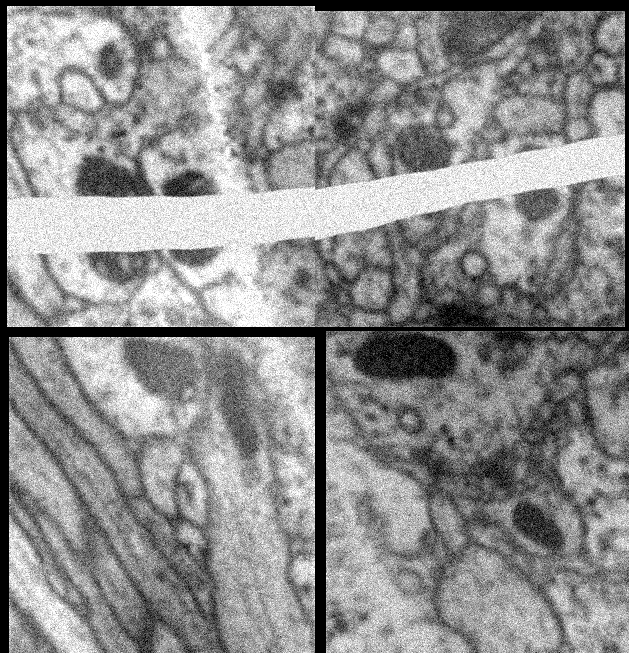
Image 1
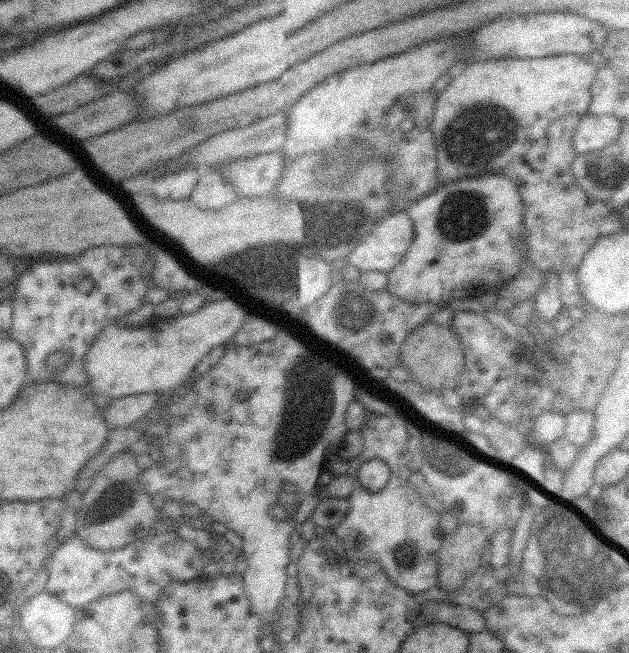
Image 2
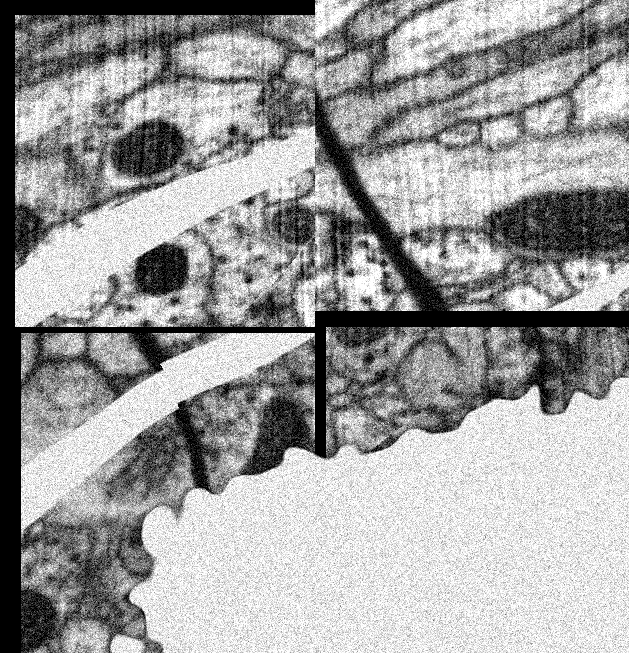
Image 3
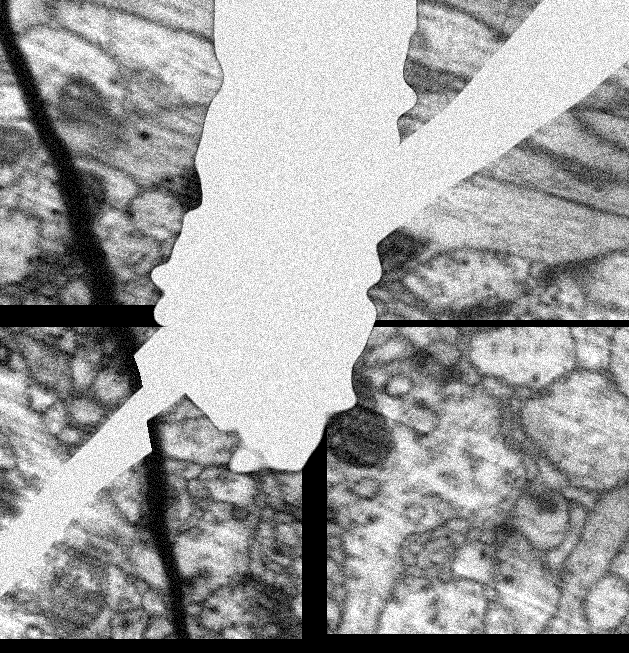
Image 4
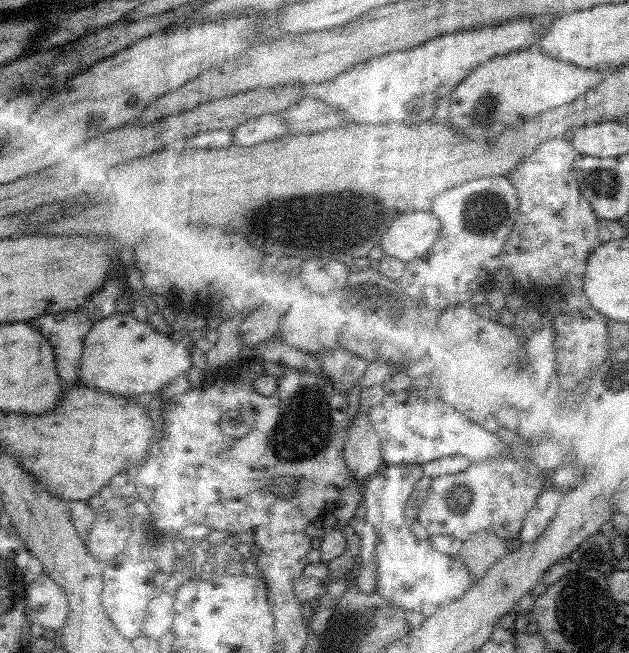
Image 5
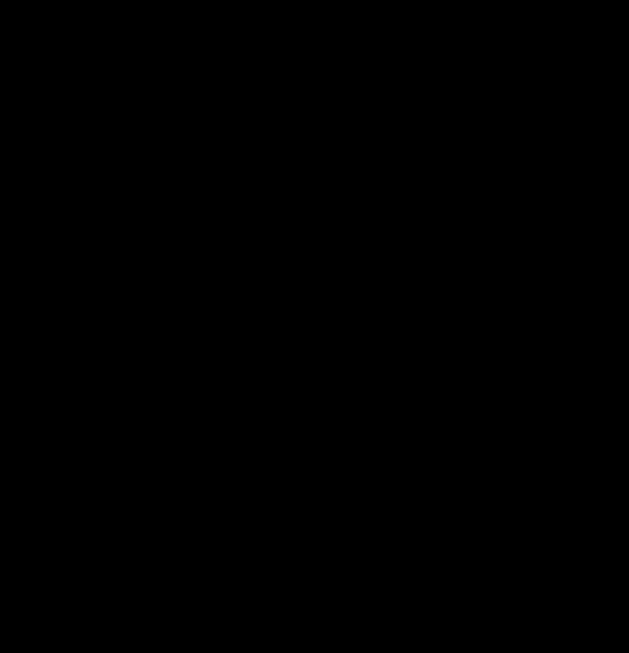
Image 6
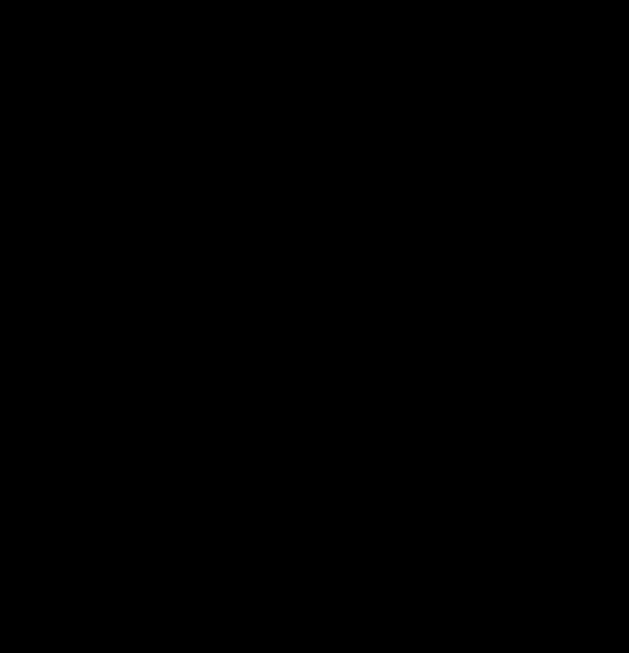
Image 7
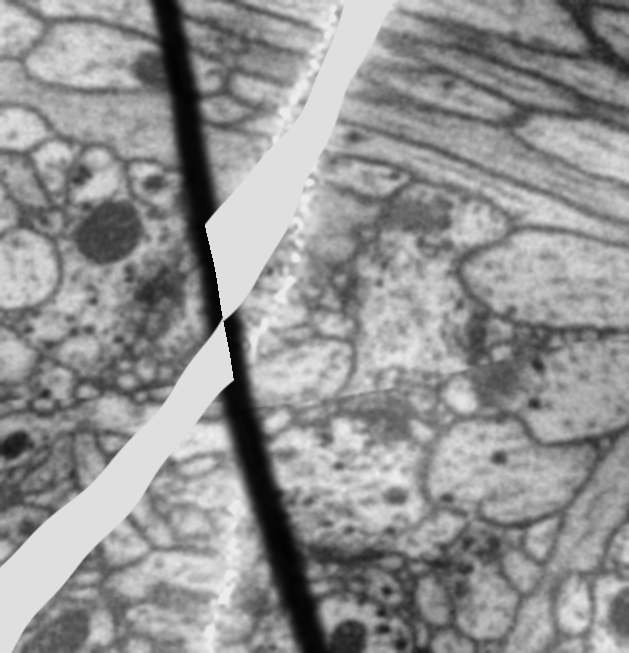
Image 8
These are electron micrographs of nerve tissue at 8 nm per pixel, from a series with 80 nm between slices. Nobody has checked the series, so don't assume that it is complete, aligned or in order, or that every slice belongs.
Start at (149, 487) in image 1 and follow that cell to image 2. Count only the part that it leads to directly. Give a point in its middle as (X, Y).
(256, 176)

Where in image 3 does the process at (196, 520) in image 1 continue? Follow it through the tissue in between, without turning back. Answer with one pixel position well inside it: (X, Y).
(494, 134)

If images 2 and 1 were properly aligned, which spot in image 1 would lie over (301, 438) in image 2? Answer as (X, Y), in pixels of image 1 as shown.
(436, 353)

